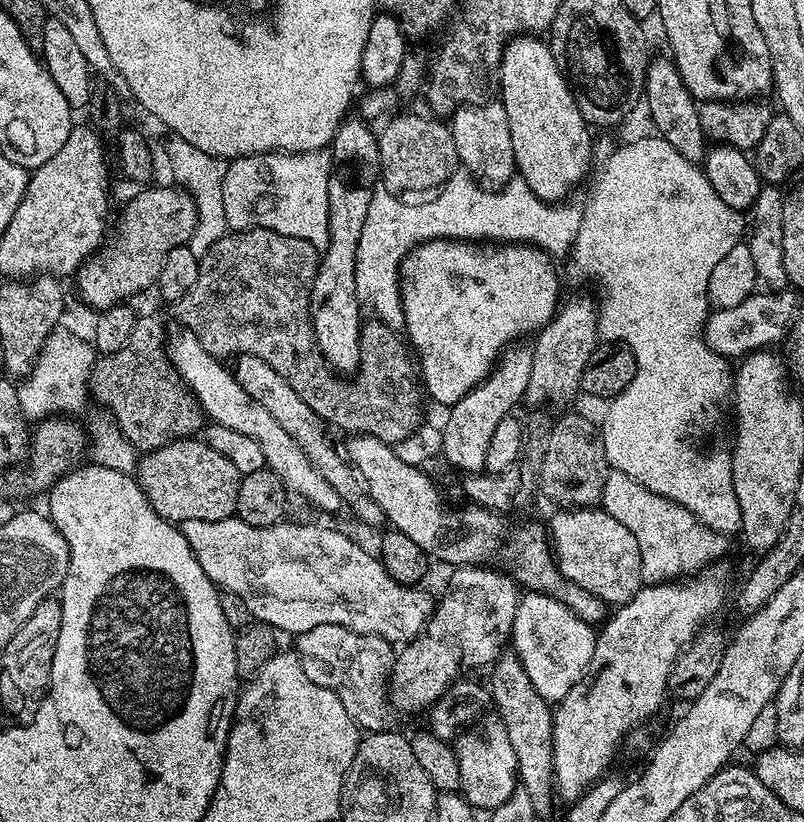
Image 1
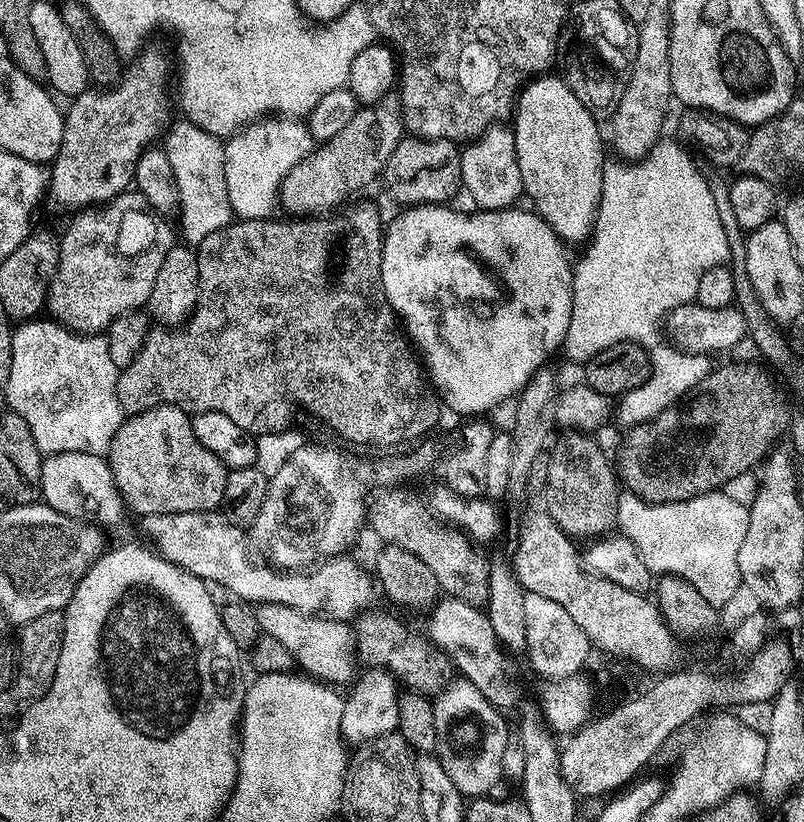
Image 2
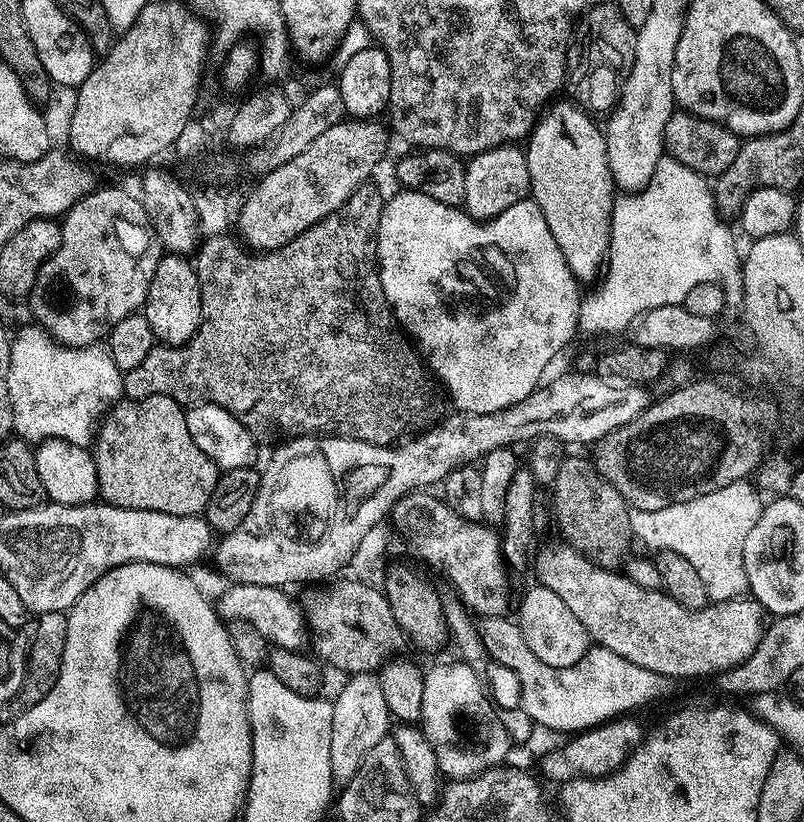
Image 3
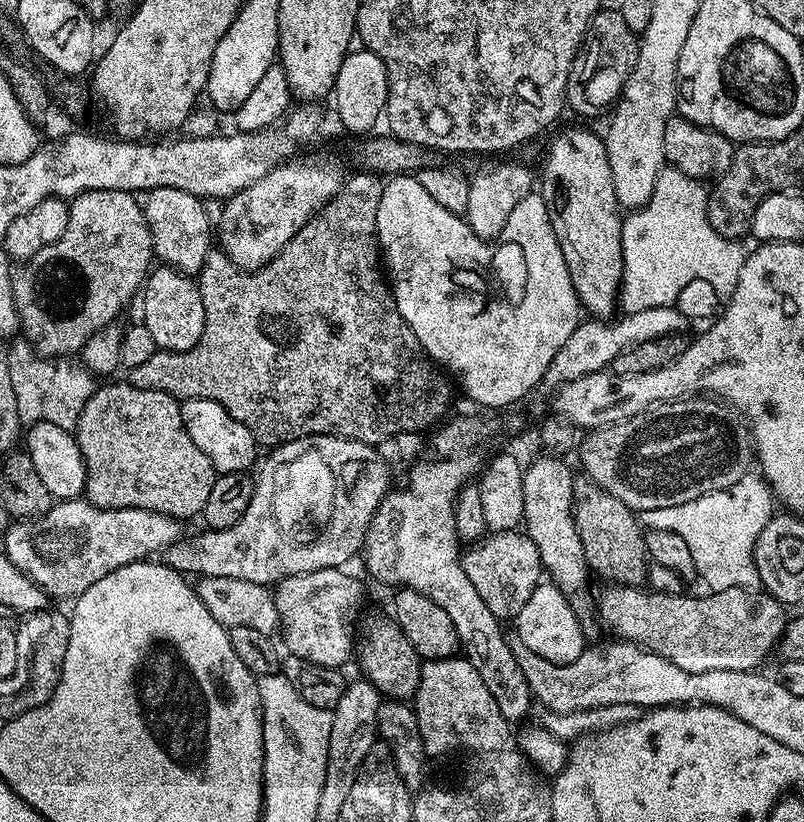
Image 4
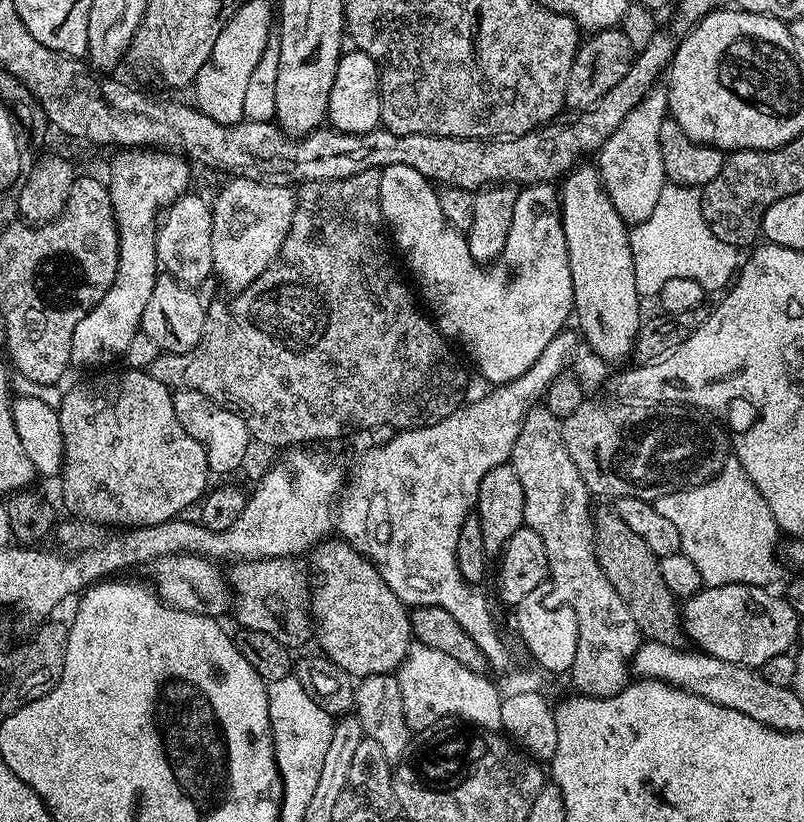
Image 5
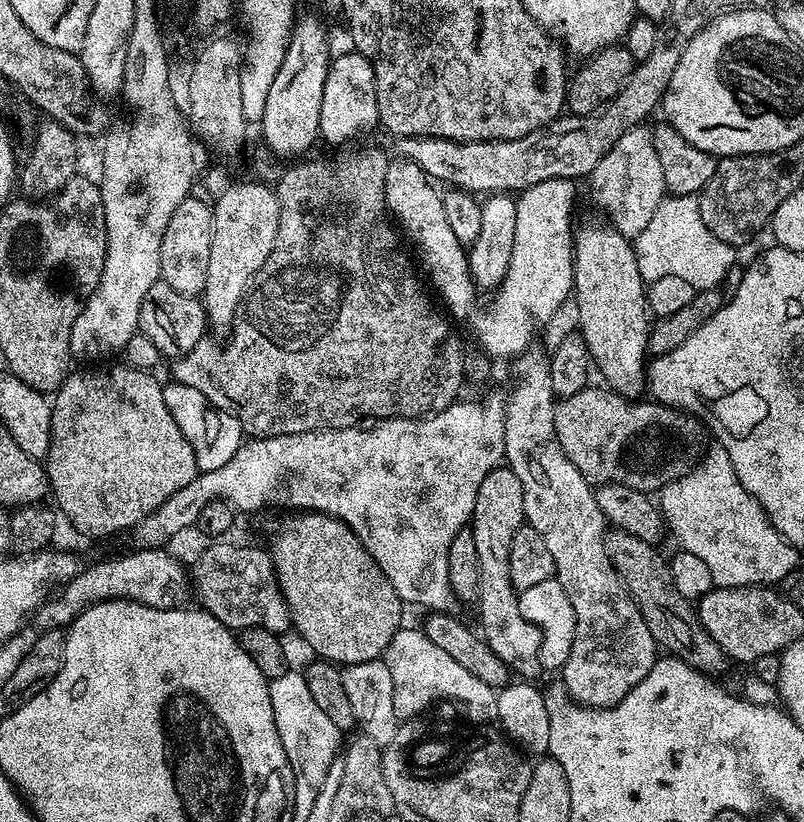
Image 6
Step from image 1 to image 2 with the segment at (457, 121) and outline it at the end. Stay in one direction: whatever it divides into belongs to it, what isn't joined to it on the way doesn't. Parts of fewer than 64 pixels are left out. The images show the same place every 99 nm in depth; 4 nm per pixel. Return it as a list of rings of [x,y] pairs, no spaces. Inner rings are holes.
[[[503,123],[487,128],[475,140],[469,140],[463,145],[460,161],[462,162],[463,191],[473,200],[477,209],[485,212],[499,212],[511,208],[516,199],[524,196],[522,186],[522,170],[518,170],[518,150],[516,149],[516,134],[511,127]]]

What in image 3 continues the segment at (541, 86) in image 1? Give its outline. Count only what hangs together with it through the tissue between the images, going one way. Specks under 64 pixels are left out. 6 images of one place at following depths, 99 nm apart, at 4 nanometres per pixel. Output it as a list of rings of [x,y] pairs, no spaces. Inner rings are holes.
[[[572,102],[556,103],[549,103],[543,109],[542,115],[532,125],[532,131],[526,137],[524,157],[530,174],[530,198],[536,203],[538,210],[542,210],[542,218],[546,218],[546,226],[550,226],[550,234],[554,234],[554,242],[558,242],[558,250],[562,250],[562,258],[566,258],[566,266],[570,266],[577,281],[595,281],[601,275],[608,258],[609,228],[612,221],[614,185],[608,165],[608,147],[601,125],[596,125],[589,113]]]

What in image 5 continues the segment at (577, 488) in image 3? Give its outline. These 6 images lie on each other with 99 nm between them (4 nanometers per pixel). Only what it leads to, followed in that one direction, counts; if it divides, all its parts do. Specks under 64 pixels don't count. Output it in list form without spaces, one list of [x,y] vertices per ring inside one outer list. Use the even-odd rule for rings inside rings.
[[[611,507],[595,513],[592,529],[596,543],[598,566],[602,566],[602,574],[610,581],[610,586],[618,590],[618,598],[626,602],[630,614],[634,614],[634,622],[638,626],[641,637],[679,648],[685,643],[686,637],[682,627],[682,612],[674,594],[670,594],[666,582],[662,582],[662,570],[657,556],[618,518]]]

